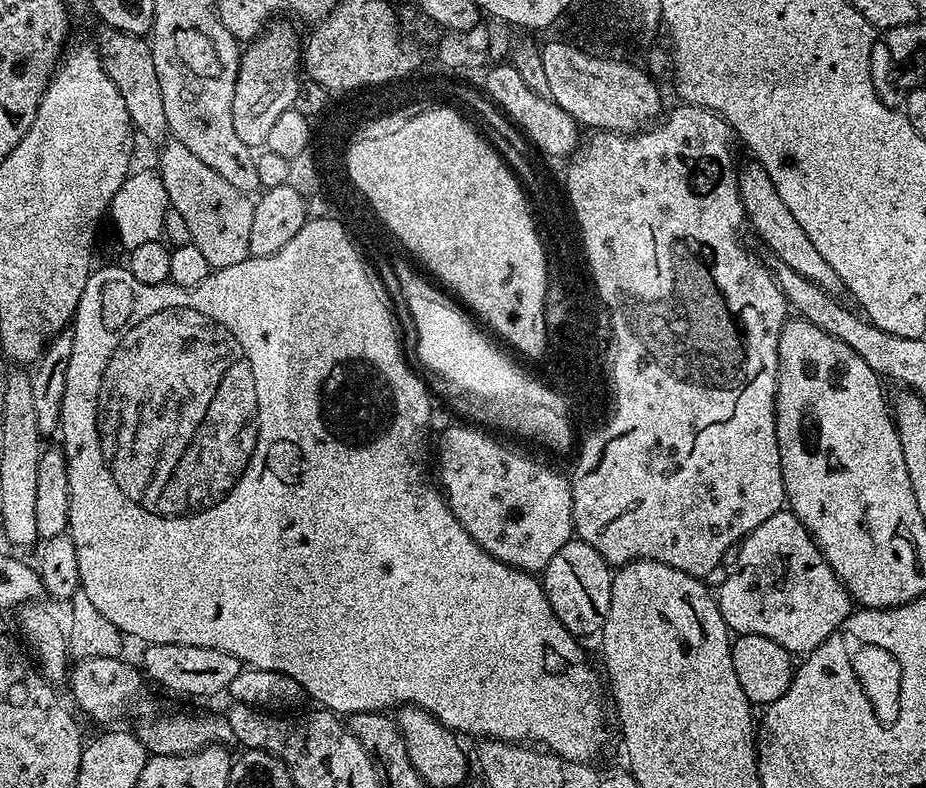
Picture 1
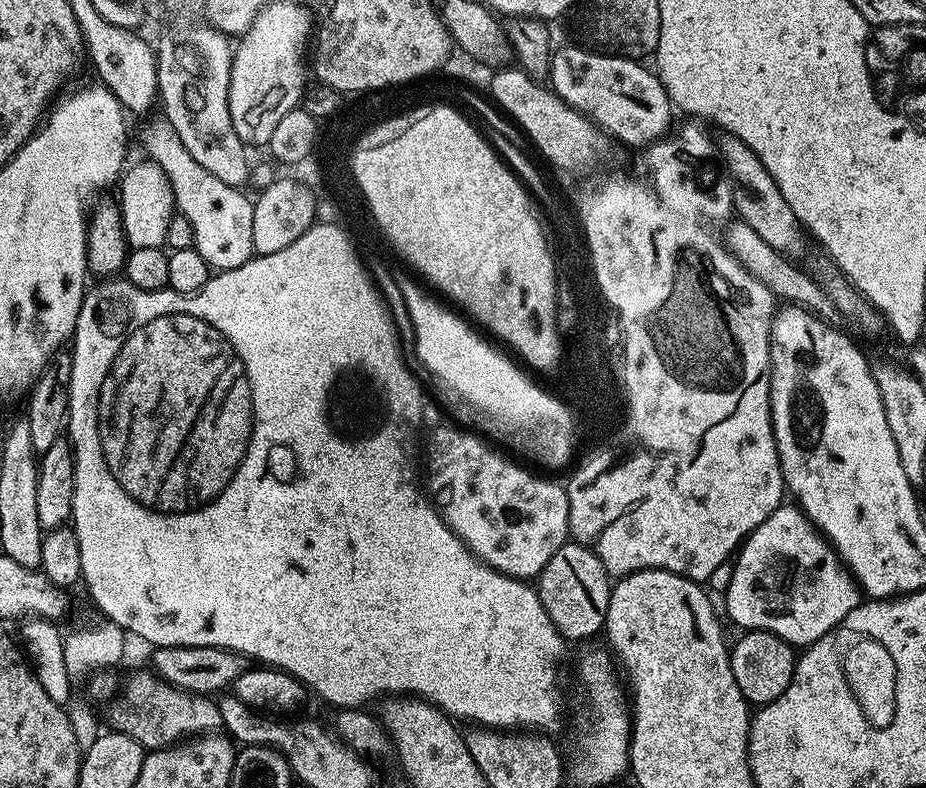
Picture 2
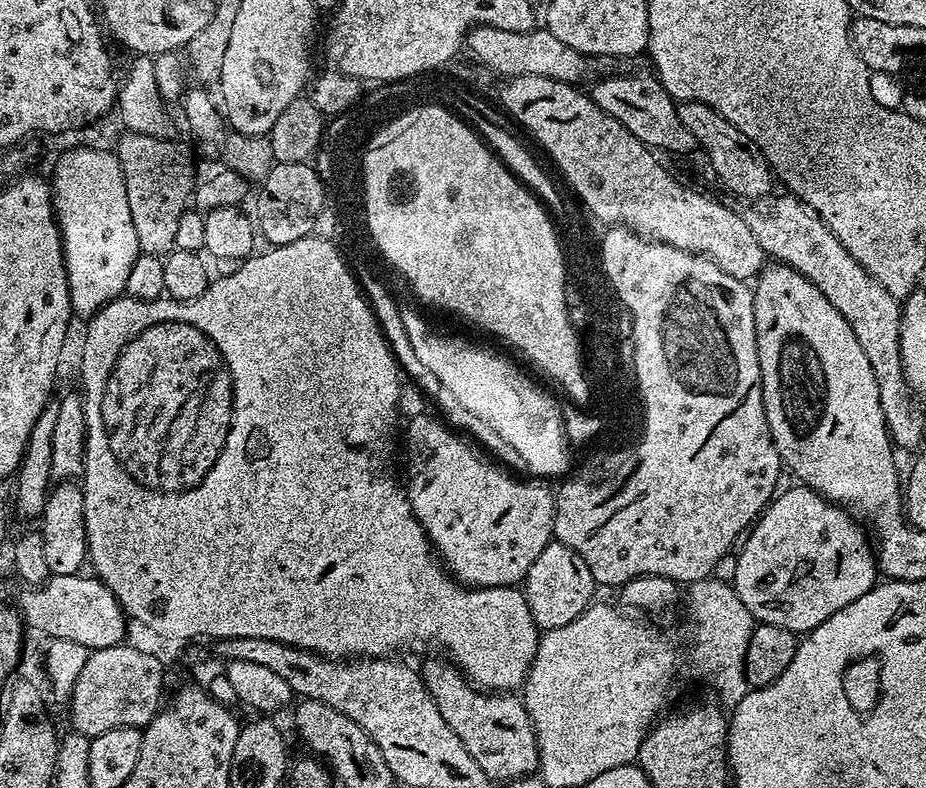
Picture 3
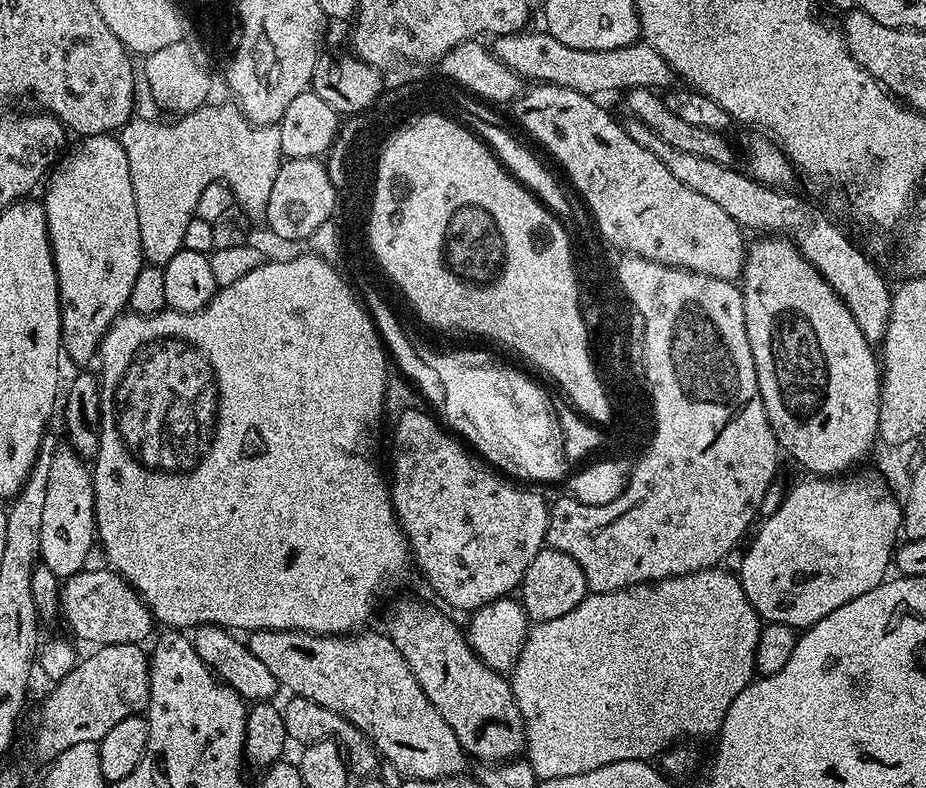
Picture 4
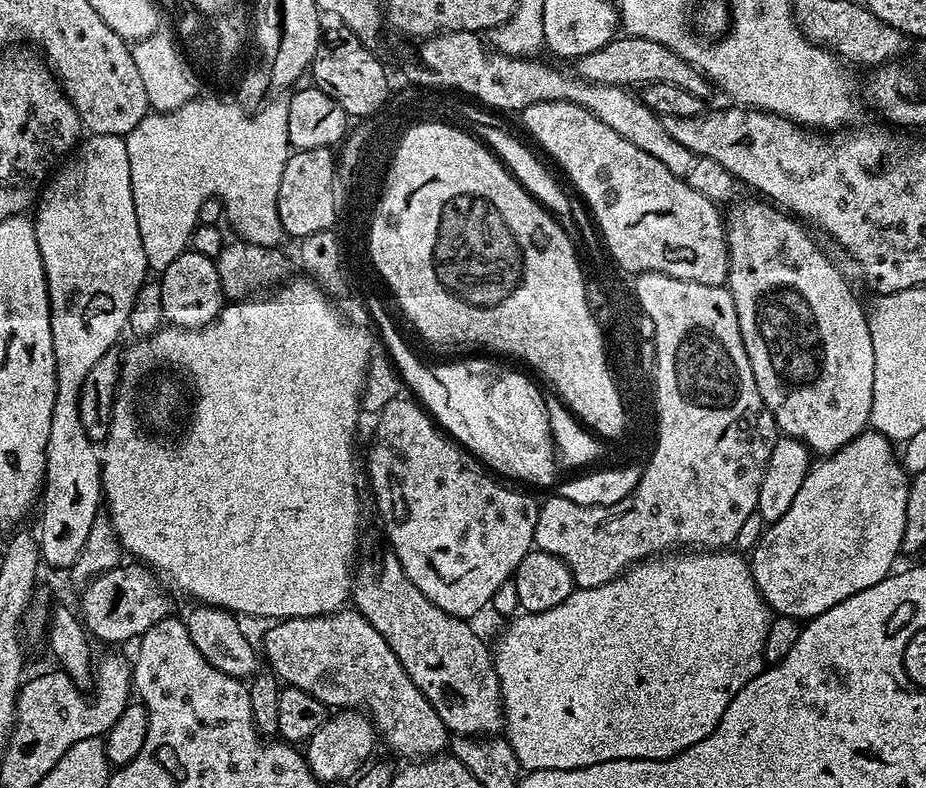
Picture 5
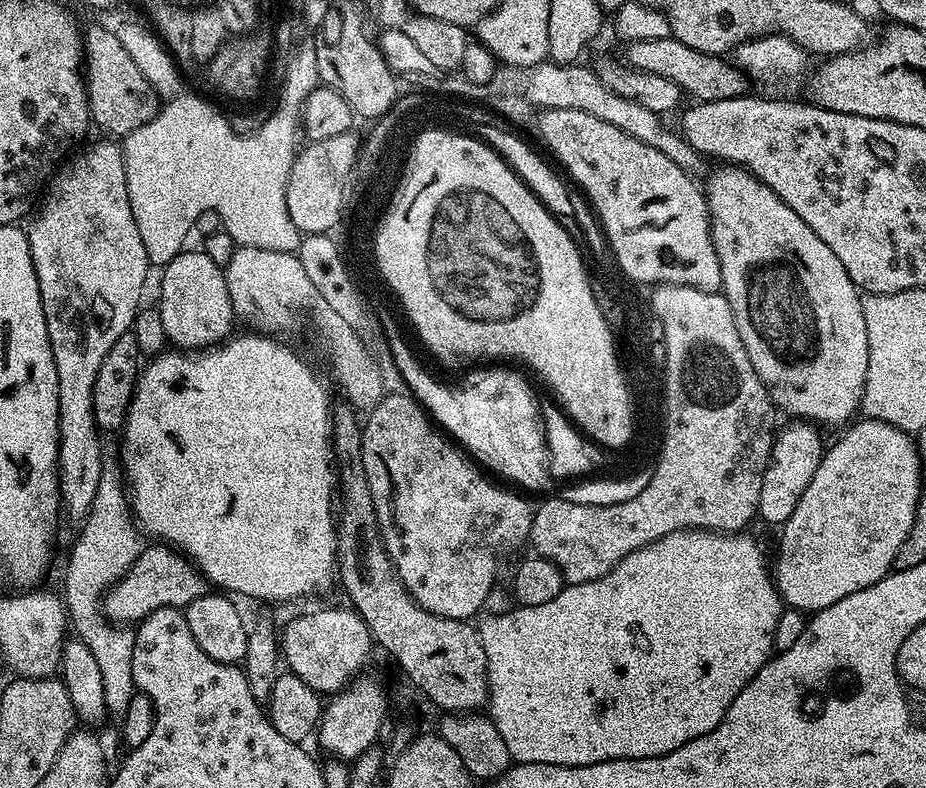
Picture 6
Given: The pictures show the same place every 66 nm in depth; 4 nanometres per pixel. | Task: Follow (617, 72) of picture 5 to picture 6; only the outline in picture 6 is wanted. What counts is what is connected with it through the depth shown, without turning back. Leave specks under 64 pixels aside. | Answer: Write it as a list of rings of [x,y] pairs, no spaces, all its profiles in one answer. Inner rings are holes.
[[[672,35],[653,40],[633,40],[622,56],[623,63],[650,74],[662,74],[670,82],[679,86],[685,97],[693,96],[696,102],[705,100],[721,100],[745,95],[745,73],[736,67],[735,63],[719,56],[711,56],[705,52],[696,52],[686,42],[678,42]]]

